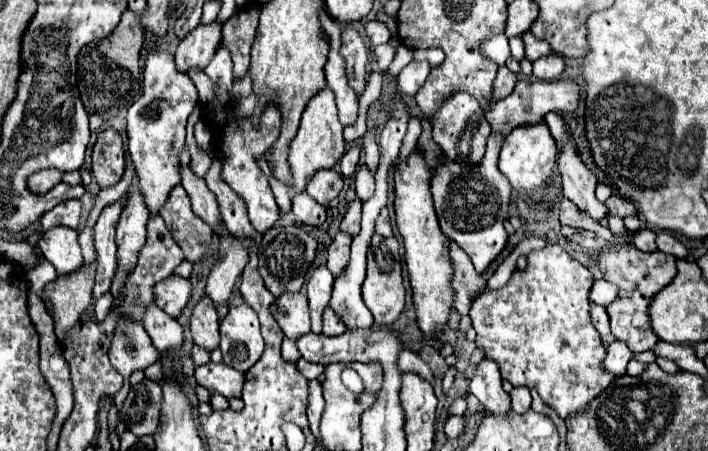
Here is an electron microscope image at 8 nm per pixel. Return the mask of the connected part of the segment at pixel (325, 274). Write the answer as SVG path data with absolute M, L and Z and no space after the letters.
M320 266L314 270L308 286L306 286L306 296L310 304L310 318L312 318L312 332L322 334L322 312L330 302L332 294L332 282L334 276L326 266Z

